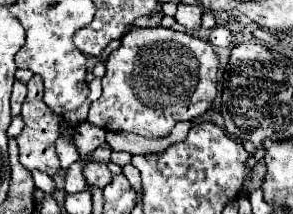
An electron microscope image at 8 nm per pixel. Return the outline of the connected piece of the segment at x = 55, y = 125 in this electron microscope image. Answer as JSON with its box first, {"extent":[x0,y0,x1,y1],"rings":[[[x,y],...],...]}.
{"extent":[17,76,63,176],"rings":[[[33,76],[27,82],[27,98],[21,108],[21,118],[23,118],[23,132],[17,136],[17,146],[19,146],[19,162],[27,170],[41,170],[49,176],[59,172],[59,158],[55,154],[55,140],[59,138],[59,122],[63,120],[55,112],[51,112],[43,100],[43,80],[39,76]]]}

